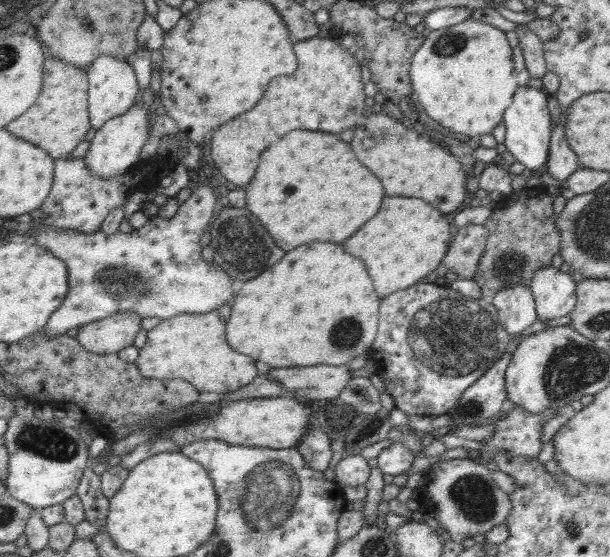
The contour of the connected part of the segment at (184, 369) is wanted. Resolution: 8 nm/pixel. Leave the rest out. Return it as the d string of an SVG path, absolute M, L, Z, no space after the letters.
M231 303L207 313L184 313L161 320L147 332L146 343L139 349L135 364L141 374L155 380L181 378L200 392L229 393L241 389L258 376L255 359L233 351L226 340L226 325Z

